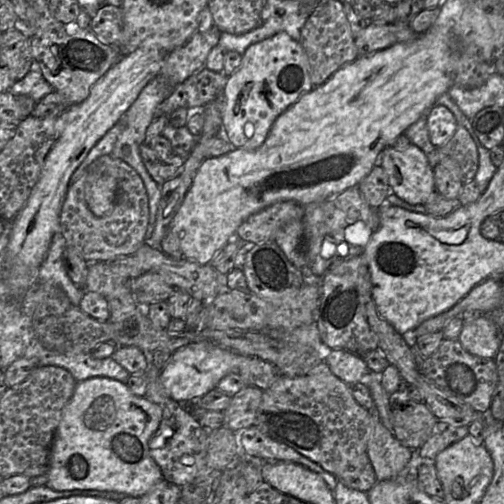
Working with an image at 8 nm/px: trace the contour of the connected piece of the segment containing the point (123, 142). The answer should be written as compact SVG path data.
M161 75L155 77L143 88L143 90L140 92L138 97L124 115L125 126L121 134L118 136L112 151L112 155L114 157L124 160L127 164L136 170L146 187L149 200L149 224L145 235L145 241L151 239L154 233L157 212L161 200L161 186L155 182L155 180L147 171L141 158L140 146L144 143L147 128L158 113L158 106L168 96L172 88L173 86L171 86L170 83Z

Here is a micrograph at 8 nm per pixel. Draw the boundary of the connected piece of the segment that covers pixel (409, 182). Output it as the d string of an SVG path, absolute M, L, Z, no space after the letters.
M413 143L405 148L385 148L377 165L383 167L390 190L410 204L425 204L436 192L433 167L424 152Z

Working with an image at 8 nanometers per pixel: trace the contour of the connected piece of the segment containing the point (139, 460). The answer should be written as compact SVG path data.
M92 377L77 382L52 444L46 486L55 491L95 489L140 498L163 479L149 447L161 419L162 409L156 403L134 395L118 380Z

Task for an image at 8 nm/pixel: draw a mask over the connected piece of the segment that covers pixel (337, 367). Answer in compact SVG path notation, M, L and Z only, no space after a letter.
M332 349L325 359L331 372L346 384L361 382L369 370L365 359L351 352Z

